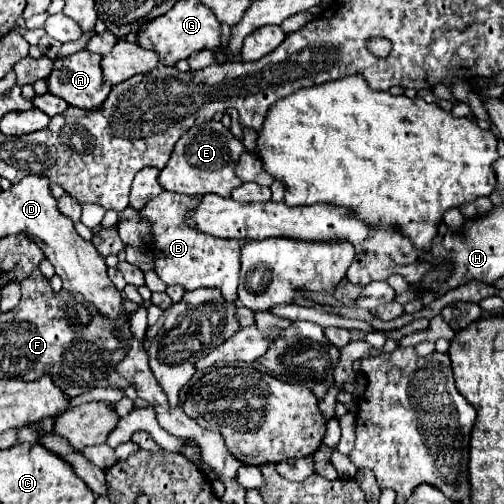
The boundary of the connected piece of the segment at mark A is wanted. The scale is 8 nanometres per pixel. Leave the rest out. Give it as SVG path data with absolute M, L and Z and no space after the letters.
M81 50L81 52L75 52L75 54L63 58L63 60L57 60L53 64L53 72L47 78L49 94L59 96L69 106L77 106L77 108L83 108L83 110L99 108L105 102L105 98L109 96L109 92L111 92L111 84L103 82L99 62L101 62L101 56L91 54L89 50Z

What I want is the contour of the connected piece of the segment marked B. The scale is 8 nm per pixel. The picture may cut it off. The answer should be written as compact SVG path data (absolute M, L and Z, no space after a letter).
M161 192L157 198L149 200L139 214L149 220L151 236L153 236L153 260L155 272L167 284L179 284L185 290L195 288L219 288L223 298L229 304L237 302L237 286L239 286L239 240L219 240L213 236L205 236L195 228L189 228L185 222L187 214L197 210L199 198L193 196L177 196L173 192Z

